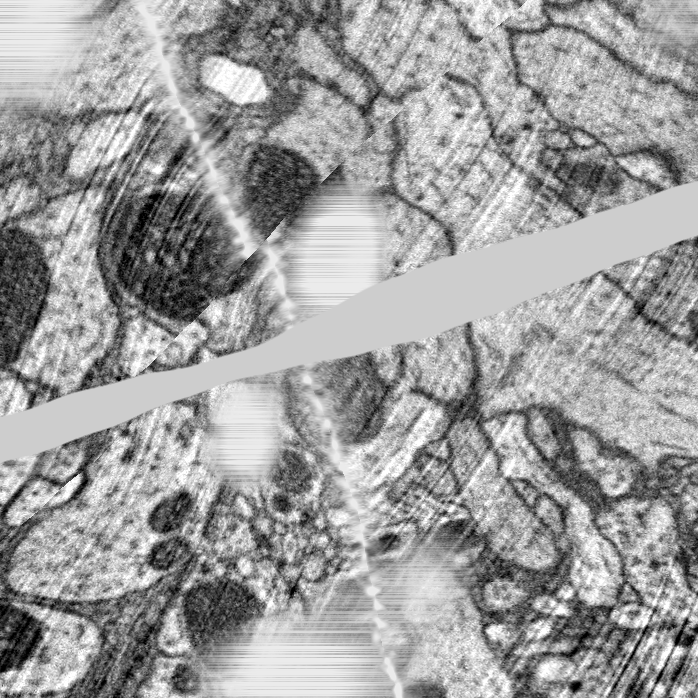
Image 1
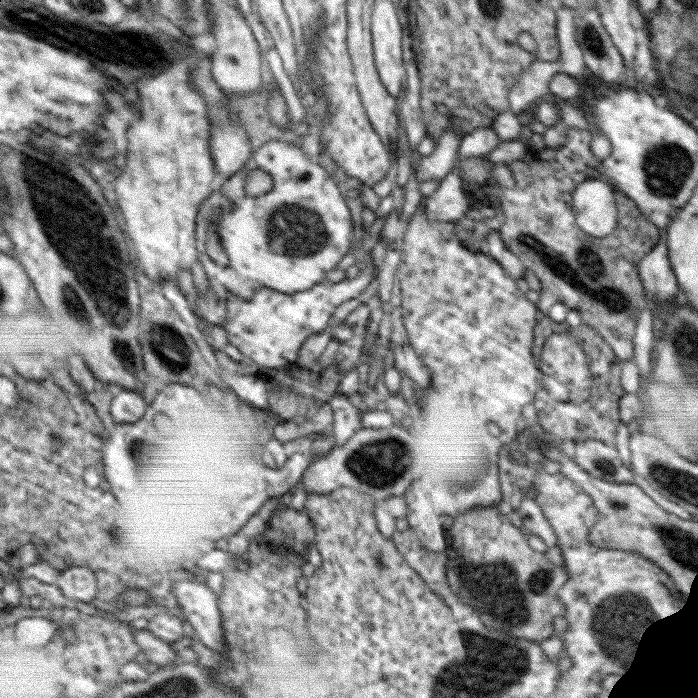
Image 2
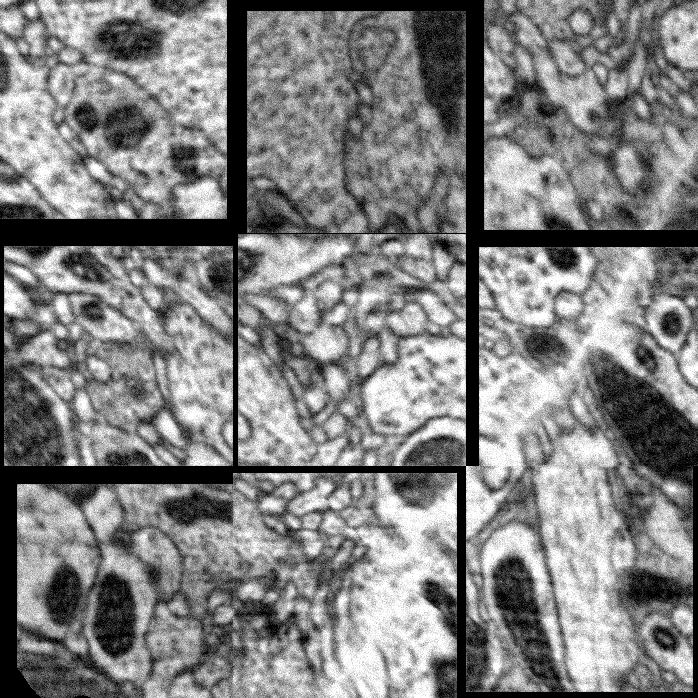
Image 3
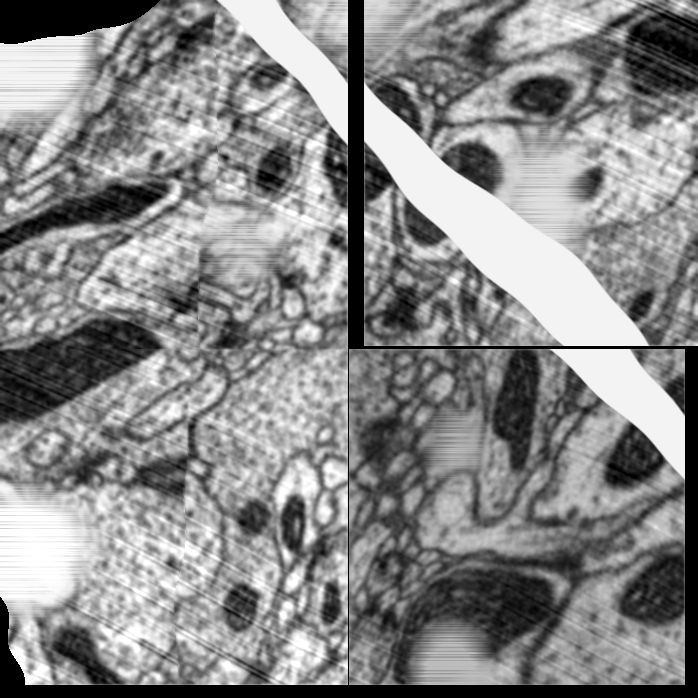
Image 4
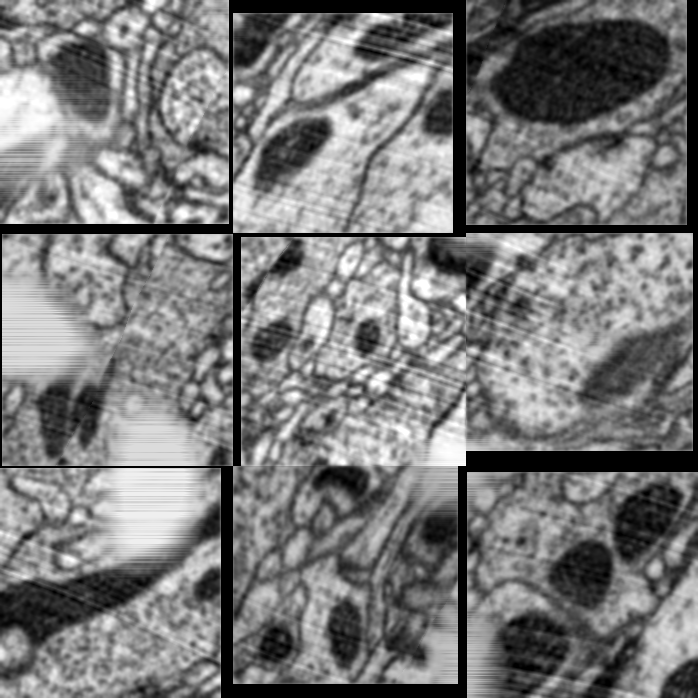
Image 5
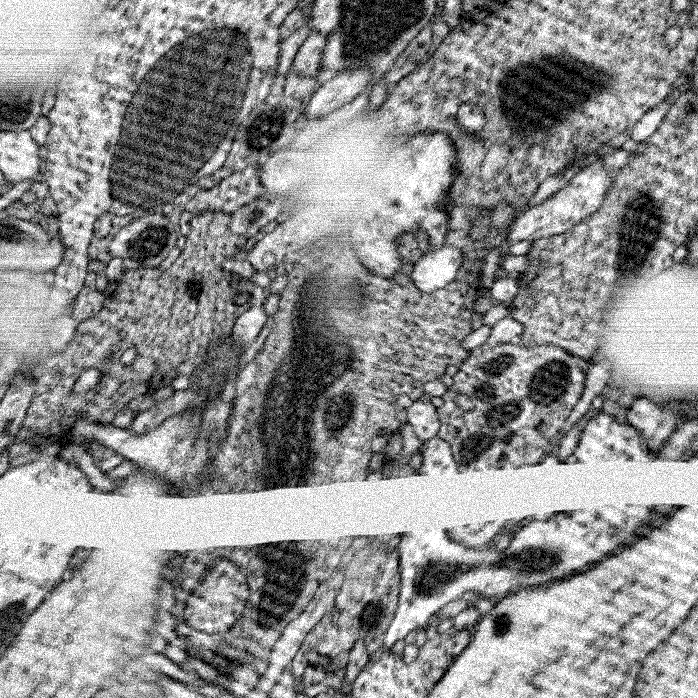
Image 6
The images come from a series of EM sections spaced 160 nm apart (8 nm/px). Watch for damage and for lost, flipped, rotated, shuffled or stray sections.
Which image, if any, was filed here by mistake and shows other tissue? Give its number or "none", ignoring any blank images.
1

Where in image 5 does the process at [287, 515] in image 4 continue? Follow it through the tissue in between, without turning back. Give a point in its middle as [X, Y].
[318, 321]

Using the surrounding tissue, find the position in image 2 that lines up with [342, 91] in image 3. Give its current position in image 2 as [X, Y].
[338, 624]

